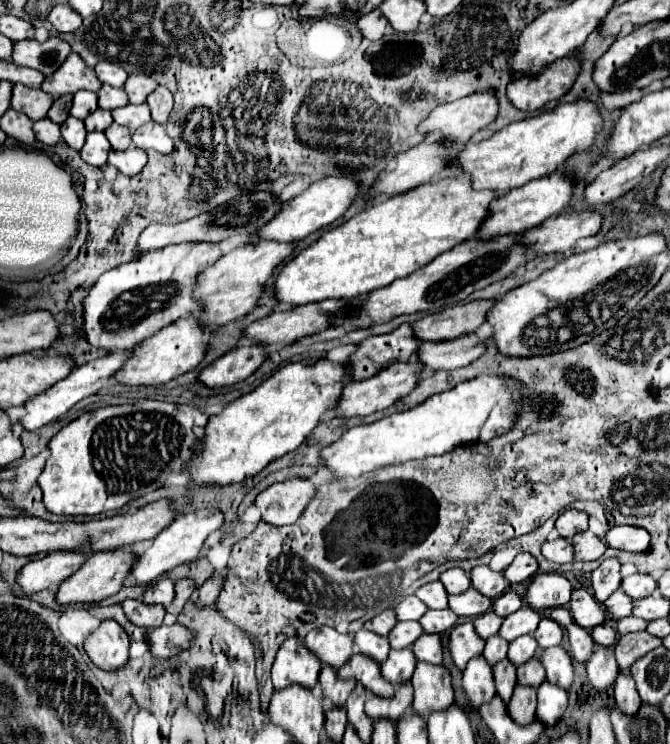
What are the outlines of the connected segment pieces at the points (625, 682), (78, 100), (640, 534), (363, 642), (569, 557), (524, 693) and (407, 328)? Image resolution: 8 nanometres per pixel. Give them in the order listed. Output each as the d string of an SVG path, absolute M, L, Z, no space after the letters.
M628 672L620 674L620 678L614 684L614 696L616 696L616 706L624 712L624 714L636 714L638 708L642 706L642 700L636 692L634 680Z
M76 92L74 94L74 102L72 102L72 110L70 114L84 120L88 114L92 114L94 110L98 110L98 96L94 92Z
M614 526L604 542L612 548L628 550L628 552L644 552L650 546L650 532L640 526Z
M366 628L356 632L354 644L356 644L356 652L362 652L362 654L374 658L376 662L384 662L388 658L388 652L390 652L388 638L376 636L374 632L368 632Z
M556 538L552 542L544 542L542 546L542 554L544 558L548 558L550 562L556 564L566 564L574 560L574 552L572 552L572 540L564 540L564 538Z
M516 684L514 694L508 702L508 712L514 722L530 724L536 718L536 688Z
M406 322L390 334L372 336L360 342L356 354L348 358L352 366L354 380L366 380L386 366L398 362L408 362L420 348L420 338L414 336L412 324Z

